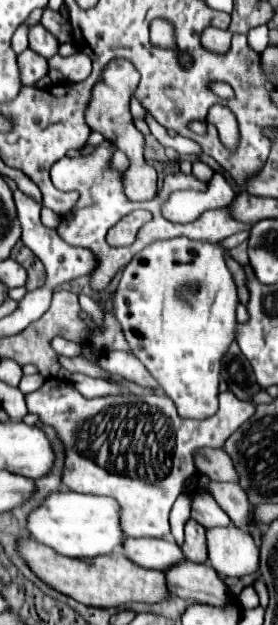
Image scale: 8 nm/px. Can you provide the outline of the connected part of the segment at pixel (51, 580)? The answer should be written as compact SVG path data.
M20 538L18 540L18 552L28 564L28 568L50 588L56 592L62 592L76 602L82 602L86 606L98 606L98 608L112 608L128 602L160 602L166 598L168 586L164 580L164 574L158 570L148 570L142 566L136 566L130 562L122 550L116 550L106 556L96 558L68 558L62 554L56 554L54 550L34 542L32 538Z

